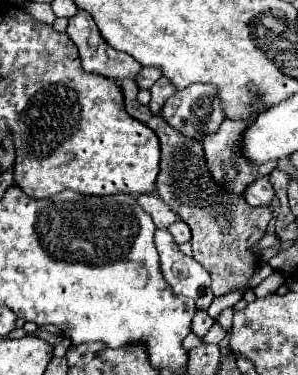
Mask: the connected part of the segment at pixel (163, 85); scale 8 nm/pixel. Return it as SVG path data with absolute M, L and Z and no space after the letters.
M161 76L159 80L157 80L157 84L151 88L151 102L149 102L149 108L151 108L151 112L153 114L161 114L161 108L163 108L163 104L165 104L165 100L169 98L169 96L173 96L177 90L175 90L175 86L171 84L171 80L167 80L165 76Z

